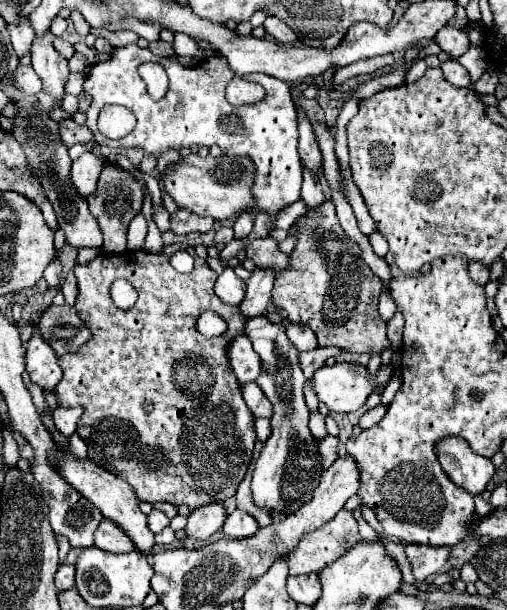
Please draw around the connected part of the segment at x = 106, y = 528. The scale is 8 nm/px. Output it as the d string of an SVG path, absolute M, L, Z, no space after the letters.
M103 519L97 527L95 547L107 553L129 553L135 549L133 541L129 541L129 535L119 525L113 525L113 521L109 519Z

